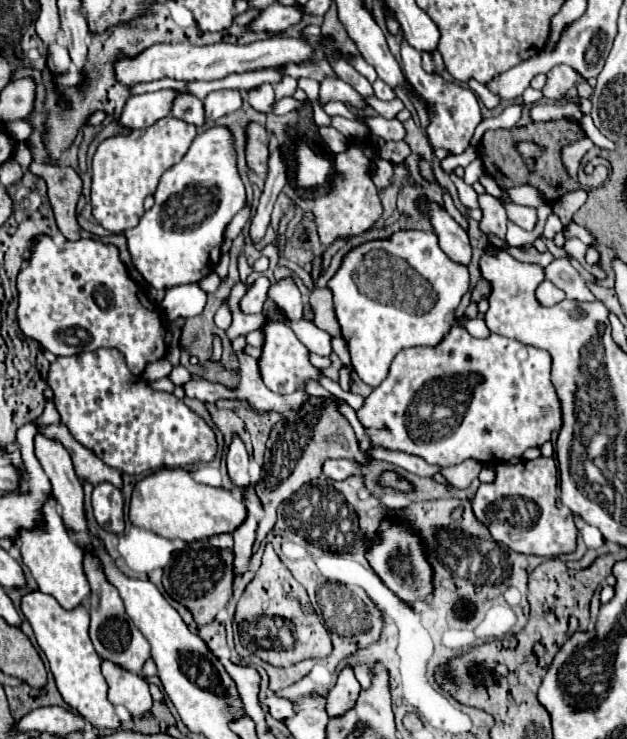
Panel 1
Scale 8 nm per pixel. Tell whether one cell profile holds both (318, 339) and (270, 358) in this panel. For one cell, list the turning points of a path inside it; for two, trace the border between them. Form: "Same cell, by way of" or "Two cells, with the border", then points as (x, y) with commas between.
Two cells, with the border (287, 319), (286, 324), (292, 327), (298, 340), (311, 353)

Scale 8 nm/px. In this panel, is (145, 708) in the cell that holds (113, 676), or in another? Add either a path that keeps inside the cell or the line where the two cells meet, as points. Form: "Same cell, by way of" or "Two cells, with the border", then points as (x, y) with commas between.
Same cell, by way of (126, 693)

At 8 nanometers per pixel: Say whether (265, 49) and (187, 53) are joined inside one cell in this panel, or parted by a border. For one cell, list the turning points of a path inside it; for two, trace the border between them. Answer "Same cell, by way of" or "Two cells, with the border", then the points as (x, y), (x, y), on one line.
Same cell, by way of (225, 51)

